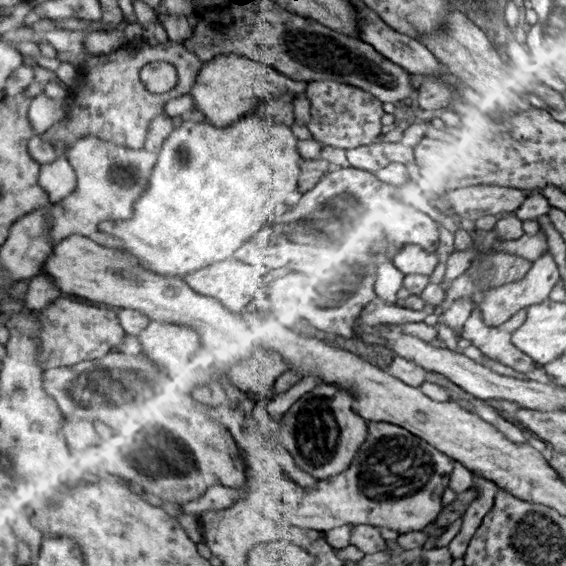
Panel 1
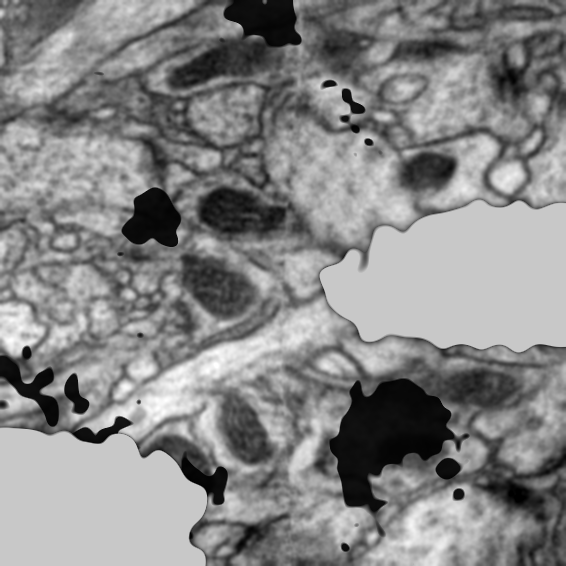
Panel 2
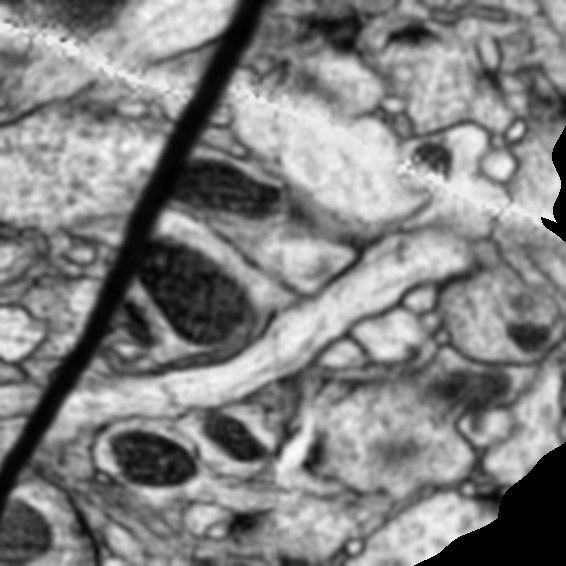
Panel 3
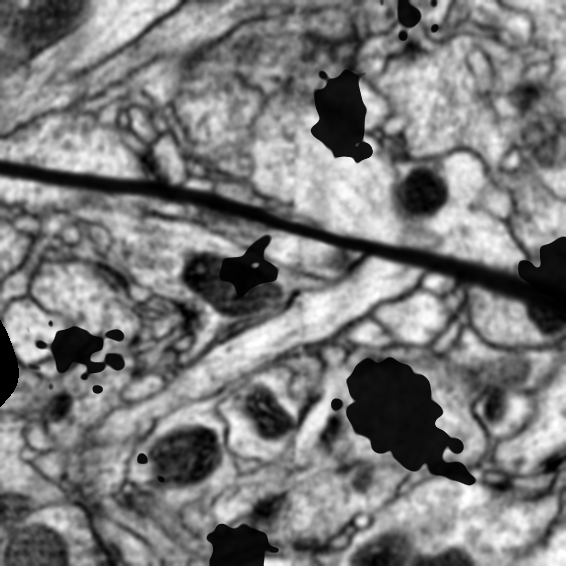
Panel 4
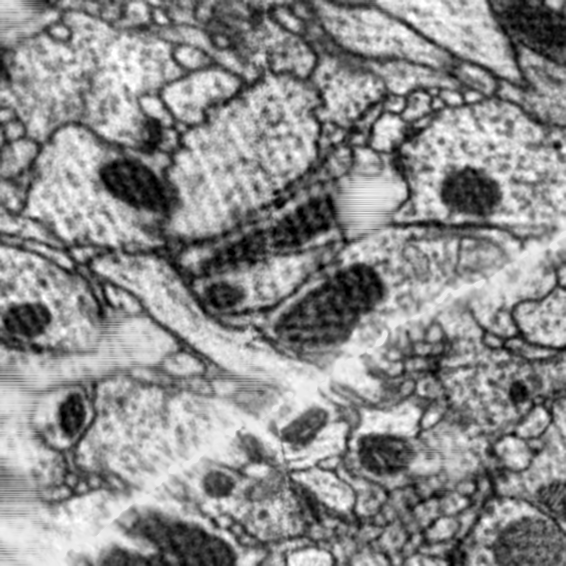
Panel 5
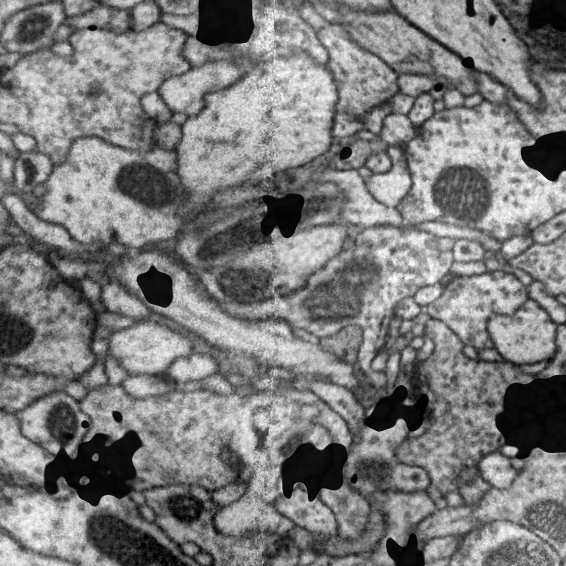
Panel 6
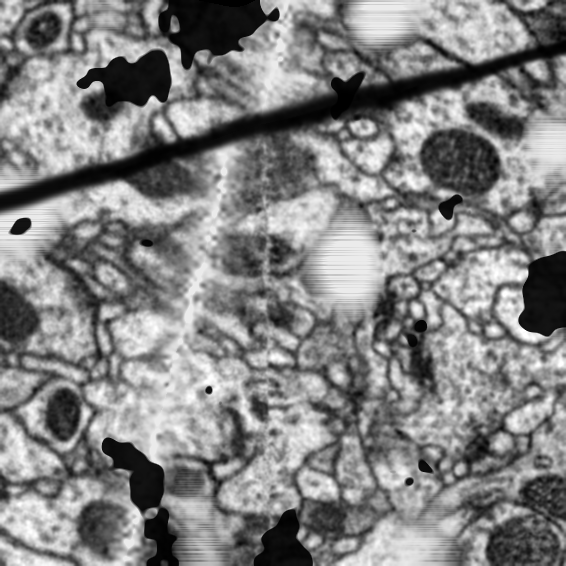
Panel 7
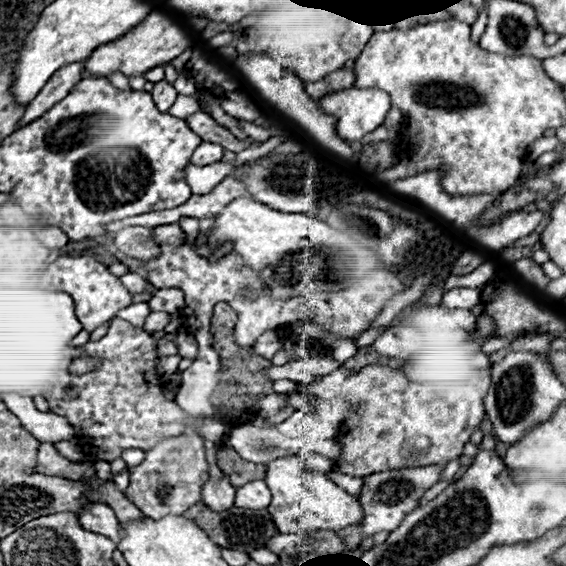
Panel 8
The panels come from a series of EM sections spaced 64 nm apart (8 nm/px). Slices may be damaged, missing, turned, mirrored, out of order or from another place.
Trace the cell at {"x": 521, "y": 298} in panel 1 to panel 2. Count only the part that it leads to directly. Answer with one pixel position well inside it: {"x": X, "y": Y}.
{"x": 24, "y": 285}

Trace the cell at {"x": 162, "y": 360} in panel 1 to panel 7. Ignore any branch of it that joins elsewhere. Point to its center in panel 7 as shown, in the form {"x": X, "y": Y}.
{"x": 135, "y": 335}

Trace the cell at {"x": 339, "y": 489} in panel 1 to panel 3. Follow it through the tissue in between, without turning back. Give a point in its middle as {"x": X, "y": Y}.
{"x": 151, "y": 462}

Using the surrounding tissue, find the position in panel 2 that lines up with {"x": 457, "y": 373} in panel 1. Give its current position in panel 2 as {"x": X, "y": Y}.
{"x": 97, "y": 371}

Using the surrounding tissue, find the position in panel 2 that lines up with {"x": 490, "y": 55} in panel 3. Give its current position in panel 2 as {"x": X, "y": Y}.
{"x": 518, "y": 54}

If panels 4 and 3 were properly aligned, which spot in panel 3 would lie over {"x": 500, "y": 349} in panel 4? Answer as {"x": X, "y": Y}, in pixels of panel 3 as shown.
{"x": 480, "y": 365}

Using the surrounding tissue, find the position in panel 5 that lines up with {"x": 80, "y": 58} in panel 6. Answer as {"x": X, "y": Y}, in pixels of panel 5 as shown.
{"x": 75, "y": 38}

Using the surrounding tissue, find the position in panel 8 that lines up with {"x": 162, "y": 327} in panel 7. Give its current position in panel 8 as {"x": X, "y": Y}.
{"x": 412, "y": 320}

